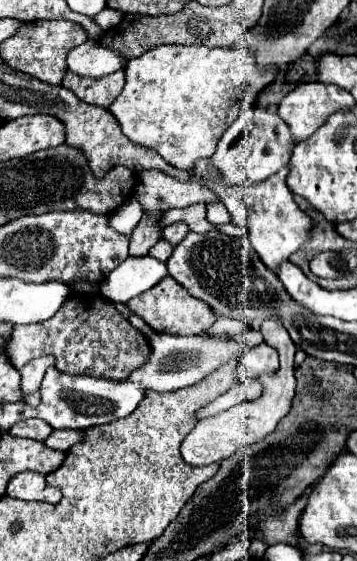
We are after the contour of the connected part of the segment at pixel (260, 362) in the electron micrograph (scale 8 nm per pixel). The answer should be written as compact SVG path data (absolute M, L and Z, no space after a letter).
M259 343L257 347L249 349L237 367L239 381L255 379L259 373L269 373L279 369L279 353L277 349L269 347L267 343Z

